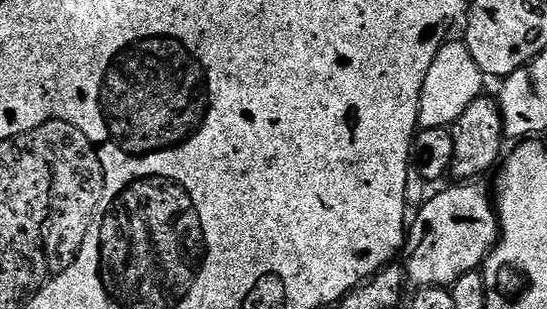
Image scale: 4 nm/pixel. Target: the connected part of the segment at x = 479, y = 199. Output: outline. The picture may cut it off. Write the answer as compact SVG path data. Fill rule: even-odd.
M459 181L455 187L447 187L436 193L432 199L423 203L423 208L414 215L409 223L409 230L405 235L405 279L412 288L445 287L450 288L452 283L470 271L478 271L492 247L499 242L499 217L495 210L489 187L483 181Z

